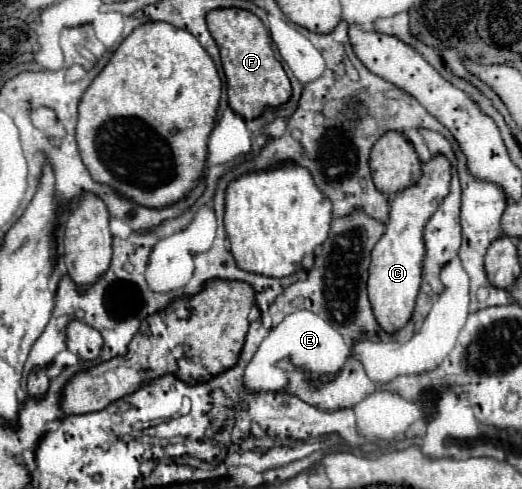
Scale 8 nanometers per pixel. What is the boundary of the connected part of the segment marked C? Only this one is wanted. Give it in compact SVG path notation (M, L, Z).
M436 154L434 158L422 164L420 180L394 194L390 202L390 220L386 224L386 232L372 250L370 278L368 278L368 296L374 308L374 316L386 332L400 330L414 312L416 294L422 282L422 256L424 256L422 230L428 218L438 208L438 204L442 202L442 198L448 194L450 180L452 180L450 160L444 154Z

